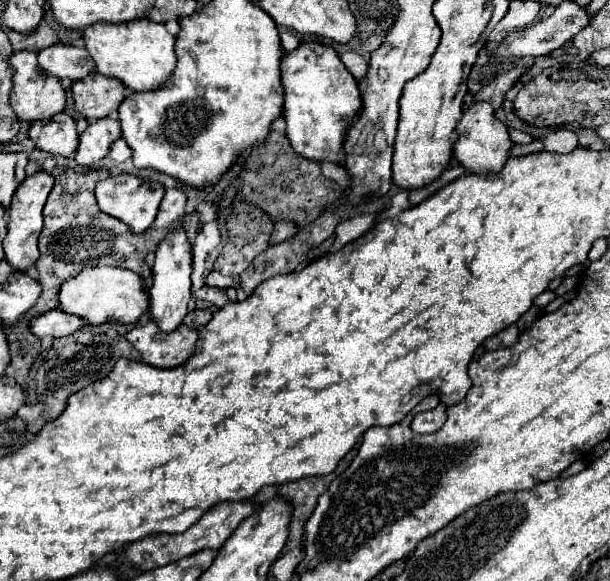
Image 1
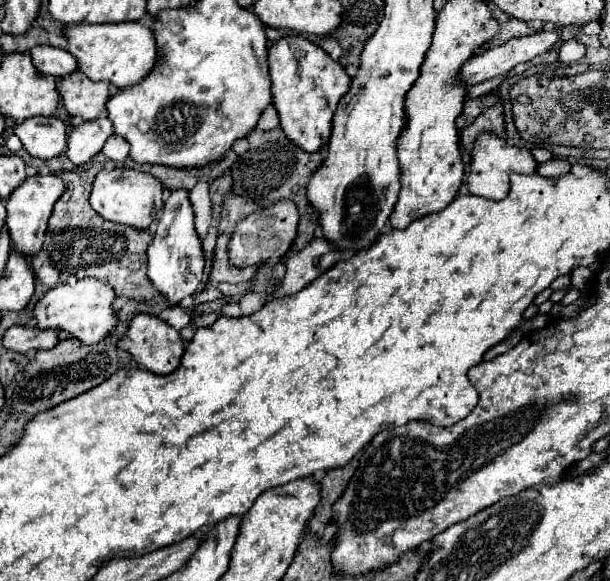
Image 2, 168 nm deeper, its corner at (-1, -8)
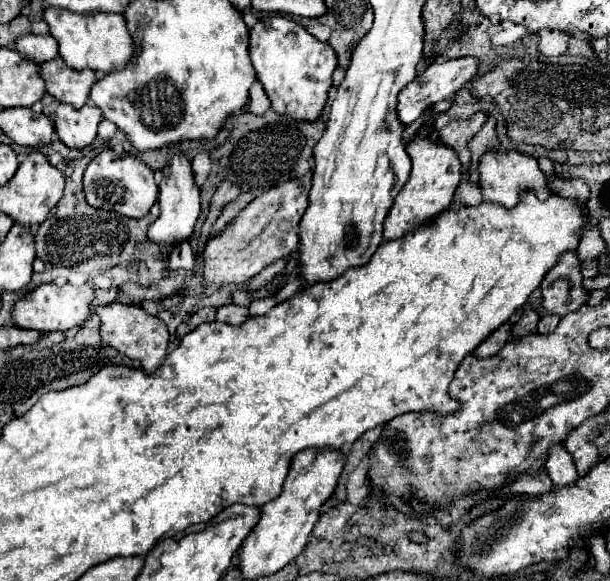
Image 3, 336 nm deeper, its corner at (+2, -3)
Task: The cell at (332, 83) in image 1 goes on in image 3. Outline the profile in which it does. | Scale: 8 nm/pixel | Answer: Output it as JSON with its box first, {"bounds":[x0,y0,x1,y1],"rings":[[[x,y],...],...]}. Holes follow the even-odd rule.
{"bounds":[249,14,337,120],"rings":[[[275,14],[275,16],[261,18],[249,30],[249,54],[251,54],[253,68],[257,72],[257,80],[263,84],[275,112],[285,114],[295,120],[315,120],[321,114],[323,106],[327,104],[333,70],[337,68],[337,56],[327,42],[313,38],[301,24]]]}

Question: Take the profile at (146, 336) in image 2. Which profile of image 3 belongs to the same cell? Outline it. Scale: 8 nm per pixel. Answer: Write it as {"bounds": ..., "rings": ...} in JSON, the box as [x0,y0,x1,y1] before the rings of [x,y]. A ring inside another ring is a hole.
{"bounds":[95,302,169,372],"rings":[[[111,302],[105,306],[95,306],[95,314],[101,320],[101,340],[115,348],[117,352],[125,354],[131,360],[137,360],[143,370],[153,372],[167,356],[167,346],[169,346],[169,332],[163,320],[157,316],[151,316],[139,306],[133,304],[121,304],[121,302]]]}

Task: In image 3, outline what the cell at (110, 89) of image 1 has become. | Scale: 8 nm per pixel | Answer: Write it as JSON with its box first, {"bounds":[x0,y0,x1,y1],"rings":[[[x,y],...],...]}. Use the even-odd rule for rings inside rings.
{"bounds":[39,56,97,108],"rings":[[[59,56],[49,62],[43,62],[39,66],[39,74],[45,82],[47,92],[59,102],[71,104],[73,108],[81,108],[87,102],[91,84],[95,84],[97,78],[91,70],[69,68]]]}

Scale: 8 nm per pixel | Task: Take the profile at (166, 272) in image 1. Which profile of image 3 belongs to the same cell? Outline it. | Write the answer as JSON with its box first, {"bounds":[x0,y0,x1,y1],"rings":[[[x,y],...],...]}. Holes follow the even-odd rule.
{"bounds":[149,154,201,250],"rings":[[[175,154],[171,160],[167,160],[163,168],[163,180],[159,184],[159,204],[161,204],[161,216],[151,224],[149,238],[167,250],[171,250],[177,242],[189,240],[193,234],[193,226],[199,218],[201,204],[199,204],[199,188],[193,178],[191,162],[183,154]]]}

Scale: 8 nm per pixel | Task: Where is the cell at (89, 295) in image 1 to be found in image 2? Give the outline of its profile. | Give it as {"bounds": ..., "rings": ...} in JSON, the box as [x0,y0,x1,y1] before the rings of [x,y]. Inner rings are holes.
{"bounds":[34,277,118,345],"rings":[[[84,277],[74,287],[58,285],[50,289],[34,307],[34,317],[38,319],[38,327],[42,329],[64,329],[68,335],[80,339],[82,343],[94,345],[108,337],[118,325],[114,299],[116,295],[112,285],[94,277]]]}

